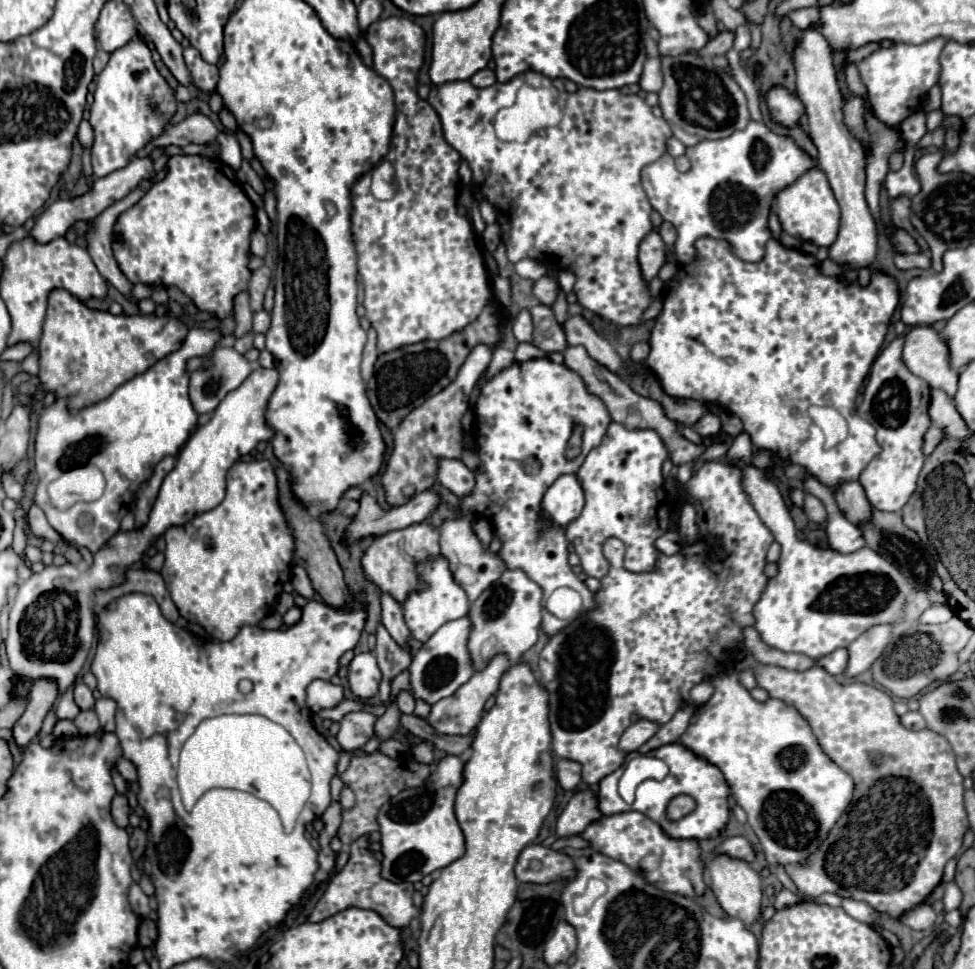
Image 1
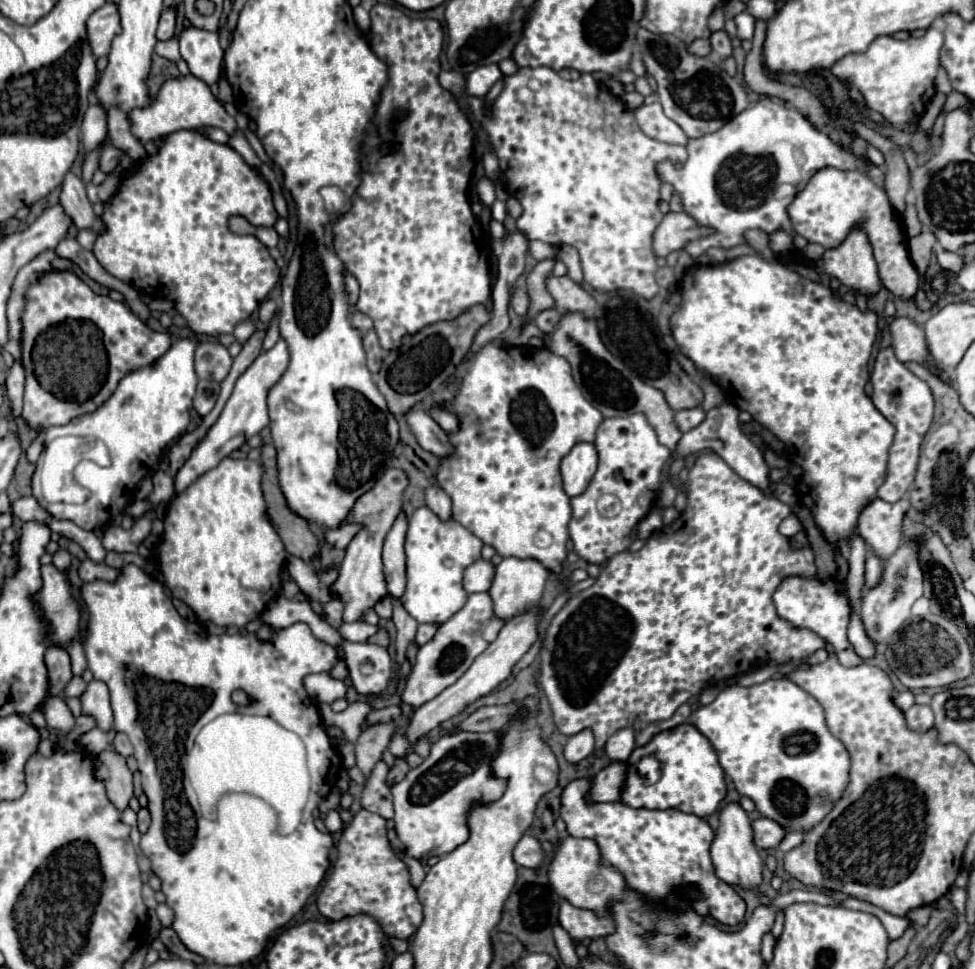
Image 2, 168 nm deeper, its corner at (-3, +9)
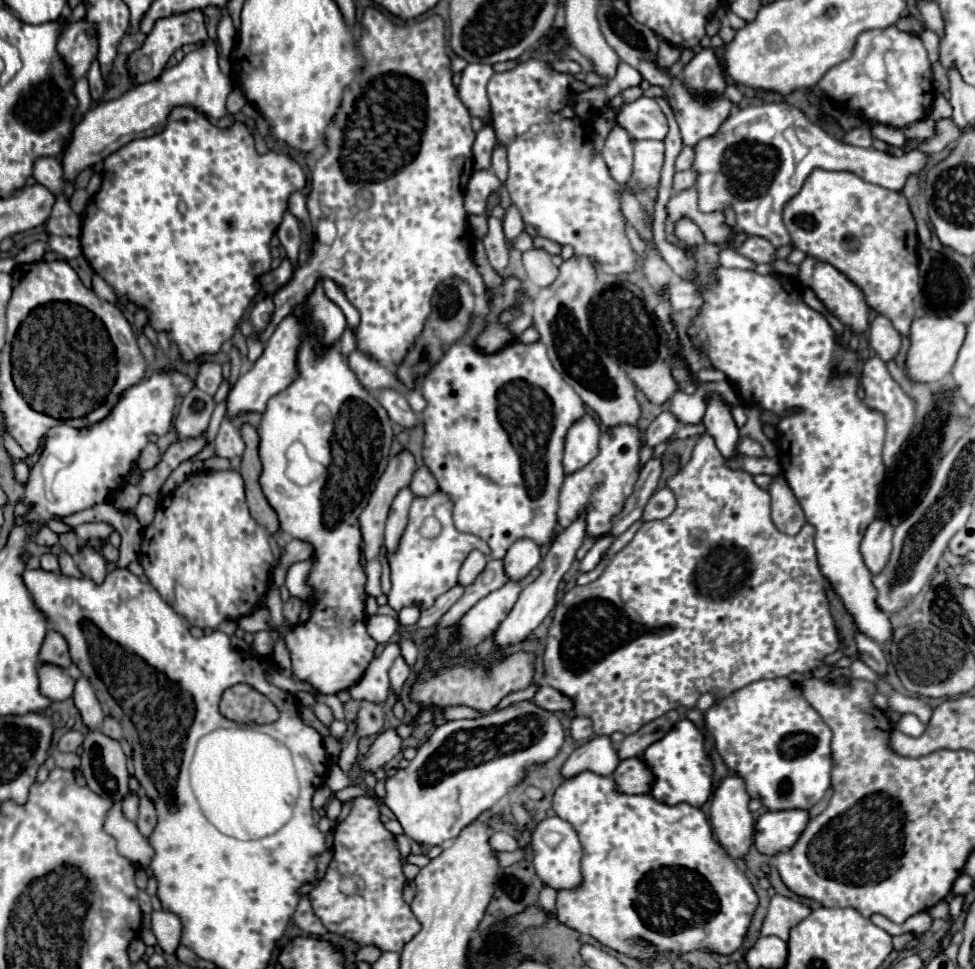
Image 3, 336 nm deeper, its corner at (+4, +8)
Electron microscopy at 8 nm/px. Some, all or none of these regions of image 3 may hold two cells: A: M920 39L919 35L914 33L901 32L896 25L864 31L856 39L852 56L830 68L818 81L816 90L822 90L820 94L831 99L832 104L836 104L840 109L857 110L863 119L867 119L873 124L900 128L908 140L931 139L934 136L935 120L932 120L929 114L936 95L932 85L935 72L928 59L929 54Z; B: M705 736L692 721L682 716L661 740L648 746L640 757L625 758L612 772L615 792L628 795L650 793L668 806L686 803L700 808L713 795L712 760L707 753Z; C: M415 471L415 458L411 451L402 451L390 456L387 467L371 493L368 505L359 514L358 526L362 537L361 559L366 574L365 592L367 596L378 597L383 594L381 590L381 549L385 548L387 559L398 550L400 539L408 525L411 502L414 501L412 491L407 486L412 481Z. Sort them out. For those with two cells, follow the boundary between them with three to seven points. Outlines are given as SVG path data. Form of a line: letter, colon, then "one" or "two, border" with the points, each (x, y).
A: two, border (929, 115), (917, 121), (907, 123), (900, 128)
B: two, border (641, 757), (652, 777), (649, 792)
C: two, border (407, 487), (404, 487), (391, 501), (384, 524), (383, 546)

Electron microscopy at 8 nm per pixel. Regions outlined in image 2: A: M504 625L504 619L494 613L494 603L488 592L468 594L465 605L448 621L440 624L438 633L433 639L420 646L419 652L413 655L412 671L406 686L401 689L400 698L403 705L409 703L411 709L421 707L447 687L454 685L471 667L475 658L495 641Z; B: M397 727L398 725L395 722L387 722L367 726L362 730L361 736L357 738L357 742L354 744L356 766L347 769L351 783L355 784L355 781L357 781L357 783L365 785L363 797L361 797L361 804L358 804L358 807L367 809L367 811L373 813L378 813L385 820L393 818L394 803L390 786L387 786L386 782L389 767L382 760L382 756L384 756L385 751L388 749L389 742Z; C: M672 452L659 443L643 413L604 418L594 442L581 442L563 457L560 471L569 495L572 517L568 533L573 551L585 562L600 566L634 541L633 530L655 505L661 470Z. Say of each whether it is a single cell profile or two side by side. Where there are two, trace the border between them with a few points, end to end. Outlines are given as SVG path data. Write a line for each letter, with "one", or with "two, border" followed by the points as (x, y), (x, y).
A: one
B: two, border (381, 760), (371, 769), (368, 777), (356, 765)
C: two, border (594, 442), (597, 452), (595, 472), (586, 487), (570, 498)

